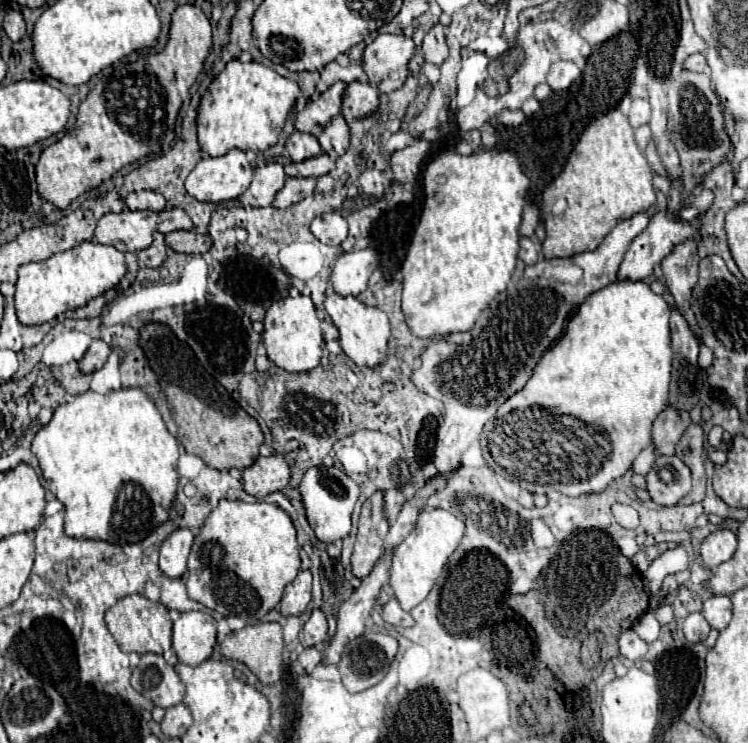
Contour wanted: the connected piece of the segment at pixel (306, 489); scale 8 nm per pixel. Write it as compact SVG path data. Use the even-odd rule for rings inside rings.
M325 465L309 467L303 473L303 479L299 483L299 493L303 497L303 505L307 511L307 521L311 529L315 531L317 539L323 543L333 543L337 539L345 539L351 531L351 511L359 499L359 485L351 481L343 471L339 471L337 479L329 475L329 469Z

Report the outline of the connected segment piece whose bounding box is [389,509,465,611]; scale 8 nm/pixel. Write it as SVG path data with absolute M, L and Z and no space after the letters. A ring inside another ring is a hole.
M431 509L431 511L419 513L415 529L403 539L401 545L393 549L391 571L389 571L389 585L399 605L405 611L411 611L415 605L419 605L427 597L443 565L447 563L449 555L455 551L457 543L461 541L463 533L465 533L465 523L449 511Z

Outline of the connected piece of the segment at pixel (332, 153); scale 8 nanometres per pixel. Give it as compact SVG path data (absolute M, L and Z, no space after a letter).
M341 115L333 117L331 125L327 125L327 129L323 129L323 133L317 137L317 141L331 159L341 157L349 147L349 127L347 127L345 119Z

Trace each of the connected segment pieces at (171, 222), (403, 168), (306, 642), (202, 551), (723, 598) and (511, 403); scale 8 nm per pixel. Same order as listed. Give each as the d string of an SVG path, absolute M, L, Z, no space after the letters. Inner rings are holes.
M169 207L169 209L163 209L157 217L157 229L159 233L167 235L171 231L179 231L179 229L193 229L193 223L189 219L189 215L179 209L179 207Z
M419 137L413 145L401 149L401 151L395 151L389 161L389 169L391 169L393 177L399 183L415 183L417 175L421 171L421 163L423 163L425 155L429 153L429 147L431 147L429 141L425 143L425 139Z
M313 609L311 617L303 625L301 631L301 645L303 647L319 647L327 639L328 622L325 613L321 609Z
M223 499L209 513L199 535L193 541L187 561L187 593L191 599L221 613L223 617L237 615L263 619L279 603L285 585L297 577L299 569L301 559L295 539L295 527L283 509L273 503L243 503Z
M713 595L703 601L703 615L707 623L721 631L729 625L731 621L731 599L727 595Z
M619 279L595 293L591 293L577 309L577 313L569 319L567 329L563 337L547 349L547 353L539 359L539 365L535 365L535 373L529 377L527 385L511 395L497 411L497 417L493 421L491 433L487 435L487 449L497 465L497 473L515 481L521 489L527 489L531 493L549 493L559 491L569 497L589 495L589 493L601 493L611 481L625 475L625 471L631 469L635 457L651 443L651 425L655 417L667 407L669 399L669 379L671 379L671 337L669 337L669 305L663 297L655 295L647 283L643 281L631 281L631 279Z

